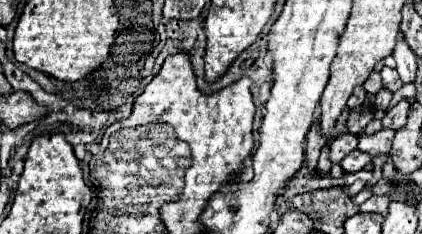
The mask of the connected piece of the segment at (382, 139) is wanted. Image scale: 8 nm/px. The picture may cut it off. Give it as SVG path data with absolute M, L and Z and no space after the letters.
M382 128L382 130L378 130L378 132L372 134L372 136L362 134L362 136L360 136L360 142L358 142L358 150L368 152L370 156L388 154L388 150L390 150L390 146L392 146L392 138L394 138L394 132L388 130L388 128Z

